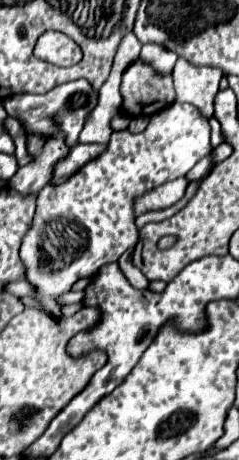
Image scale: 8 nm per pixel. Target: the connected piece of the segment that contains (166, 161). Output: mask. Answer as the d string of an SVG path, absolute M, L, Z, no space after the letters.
M171 104L153 114L153 122L141 134L119 130L111 134L111 142L105 152L87 162L79 172L69 176L61 184L47 184L37 194L37 212L33 218L33 230L29 230L21 244L21 260L27 266L27 280L37 286L37 296L43 304L43 312L59 318L59 304L55 296L65 294L79 278L93 276L103 264L117 262L125 250L135 248L139 234L135 226L135 200L147 190L153 190L169 180L185 176L201 158L211 152L209 144L209 122L193 104Z

